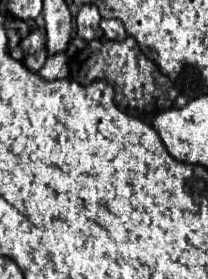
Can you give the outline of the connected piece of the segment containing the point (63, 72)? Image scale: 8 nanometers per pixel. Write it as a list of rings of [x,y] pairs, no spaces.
[[[65,53],[53,55],[45,61],[45,65],[39,69],[39,75],[45,81],[55,81],[55,79],[67,79],[69,77],[69,57]]]

